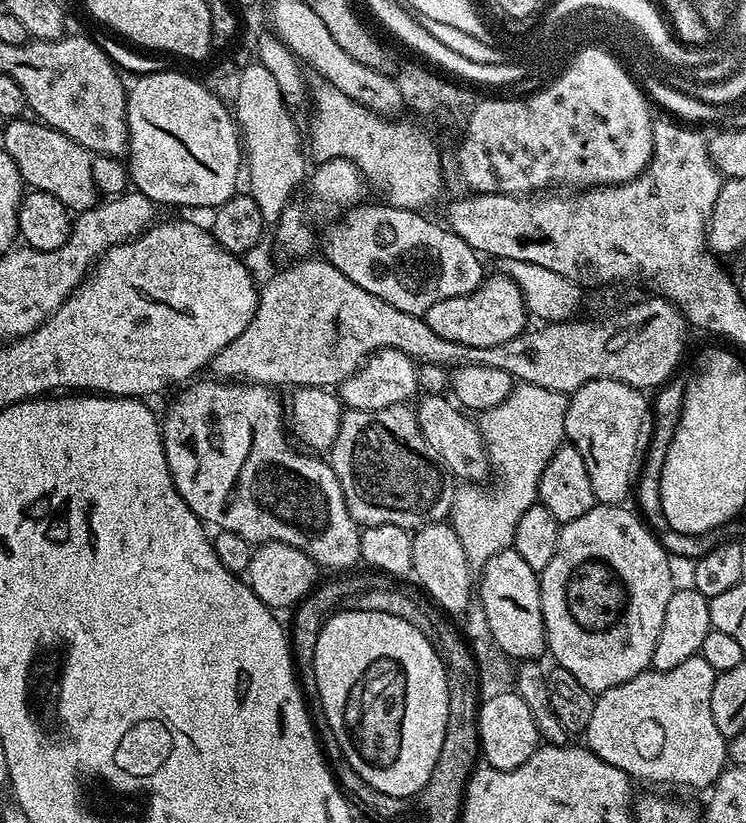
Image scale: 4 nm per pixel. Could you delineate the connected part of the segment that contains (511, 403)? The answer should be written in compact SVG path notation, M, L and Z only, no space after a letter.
M517 383L512 393L498 406L488 408L479 413L478 427L484 446L488 449L488 462L494 476L487 486L481 486L476 482L468 482L456 488L456 497L452 499L452 511L450 523L458 538L462 538L462 550L466 550L466 558L473 566L482 566L494 558L502 550L512 547L514 530L518 526L518 518L526 510L530 510L532 504L537 503L540 494L540 479L542 470L554 458L554 454L565 443L564 423L566 422L566 410L568 409L568 396L554 390L542 390L542 386Z

